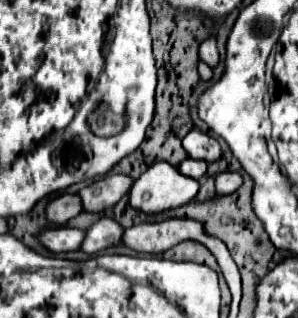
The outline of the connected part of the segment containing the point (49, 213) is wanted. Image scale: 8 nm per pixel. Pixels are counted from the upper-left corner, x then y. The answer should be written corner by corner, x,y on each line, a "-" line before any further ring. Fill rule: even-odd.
64,193
48,201
46,205
46,219
54,225
64,225
68,219
76,217
82,211
80,197
76,193

